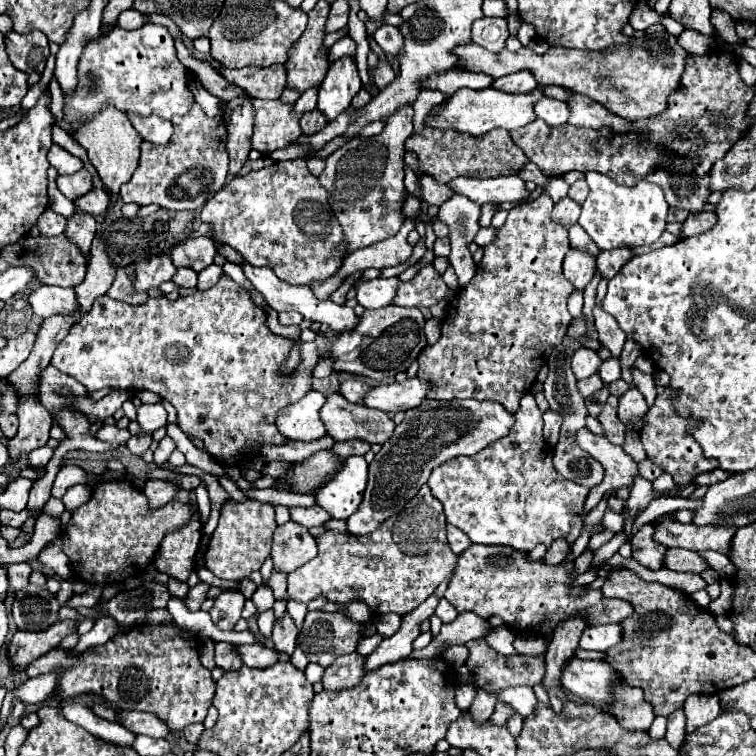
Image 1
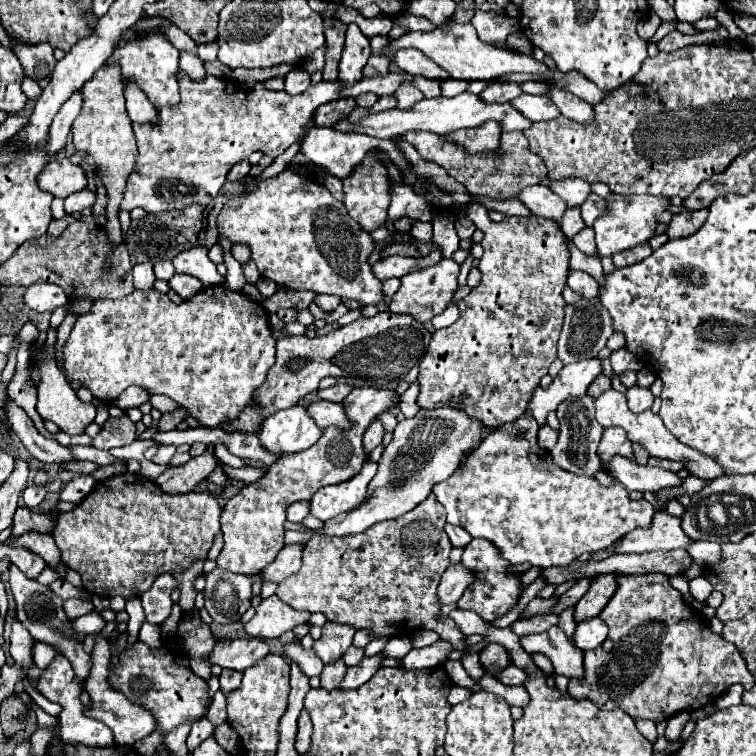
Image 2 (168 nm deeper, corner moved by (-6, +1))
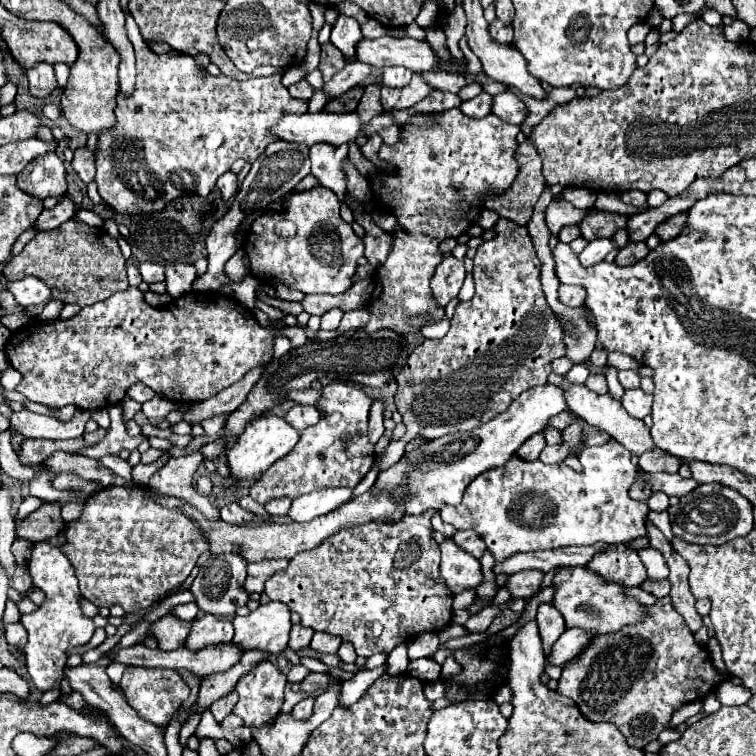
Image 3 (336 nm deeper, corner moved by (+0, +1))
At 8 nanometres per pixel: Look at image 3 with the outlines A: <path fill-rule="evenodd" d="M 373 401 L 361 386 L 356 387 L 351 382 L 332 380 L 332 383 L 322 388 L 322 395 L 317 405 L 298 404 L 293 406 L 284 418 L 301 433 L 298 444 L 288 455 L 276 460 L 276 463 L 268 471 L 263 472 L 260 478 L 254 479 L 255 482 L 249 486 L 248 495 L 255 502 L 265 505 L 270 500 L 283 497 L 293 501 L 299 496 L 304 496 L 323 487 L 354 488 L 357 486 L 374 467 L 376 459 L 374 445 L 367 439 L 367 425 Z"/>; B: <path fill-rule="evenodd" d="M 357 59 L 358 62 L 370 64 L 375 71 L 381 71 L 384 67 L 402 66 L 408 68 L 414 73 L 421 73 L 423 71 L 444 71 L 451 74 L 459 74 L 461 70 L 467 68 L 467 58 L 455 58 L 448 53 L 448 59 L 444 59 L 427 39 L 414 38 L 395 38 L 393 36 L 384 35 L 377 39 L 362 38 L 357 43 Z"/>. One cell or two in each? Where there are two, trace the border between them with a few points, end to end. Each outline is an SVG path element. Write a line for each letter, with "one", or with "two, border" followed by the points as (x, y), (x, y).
A: two, border (317, 405), (320, 412), (320, 420), (312, 425), (308, 425), (299, 432)
B: one

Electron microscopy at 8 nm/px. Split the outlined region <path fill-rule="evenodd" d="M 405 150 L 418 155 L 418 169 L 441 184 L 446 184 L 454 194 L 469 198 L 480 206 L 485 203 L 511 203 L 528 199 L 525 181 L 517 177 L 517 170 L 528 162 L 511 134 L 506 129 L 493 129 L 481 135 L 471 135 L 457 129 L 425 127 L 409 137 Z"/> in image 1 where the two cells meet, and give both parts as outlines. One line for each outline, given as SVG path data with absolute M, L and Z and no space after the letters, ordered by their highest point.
M425 127L418 134L409 137L405 145L405 150L418 155L418 169L441 184L447 184L449 180L459 176L487 179L513 175L528 162L527 156L513 141L510 132L500 128L481 135L471 135L452 128Z
M517 174L487 179L459 176L449 180L446 185L454 194L465 196L480 206L485 203L521 202L530 195L525 189L525 181Z

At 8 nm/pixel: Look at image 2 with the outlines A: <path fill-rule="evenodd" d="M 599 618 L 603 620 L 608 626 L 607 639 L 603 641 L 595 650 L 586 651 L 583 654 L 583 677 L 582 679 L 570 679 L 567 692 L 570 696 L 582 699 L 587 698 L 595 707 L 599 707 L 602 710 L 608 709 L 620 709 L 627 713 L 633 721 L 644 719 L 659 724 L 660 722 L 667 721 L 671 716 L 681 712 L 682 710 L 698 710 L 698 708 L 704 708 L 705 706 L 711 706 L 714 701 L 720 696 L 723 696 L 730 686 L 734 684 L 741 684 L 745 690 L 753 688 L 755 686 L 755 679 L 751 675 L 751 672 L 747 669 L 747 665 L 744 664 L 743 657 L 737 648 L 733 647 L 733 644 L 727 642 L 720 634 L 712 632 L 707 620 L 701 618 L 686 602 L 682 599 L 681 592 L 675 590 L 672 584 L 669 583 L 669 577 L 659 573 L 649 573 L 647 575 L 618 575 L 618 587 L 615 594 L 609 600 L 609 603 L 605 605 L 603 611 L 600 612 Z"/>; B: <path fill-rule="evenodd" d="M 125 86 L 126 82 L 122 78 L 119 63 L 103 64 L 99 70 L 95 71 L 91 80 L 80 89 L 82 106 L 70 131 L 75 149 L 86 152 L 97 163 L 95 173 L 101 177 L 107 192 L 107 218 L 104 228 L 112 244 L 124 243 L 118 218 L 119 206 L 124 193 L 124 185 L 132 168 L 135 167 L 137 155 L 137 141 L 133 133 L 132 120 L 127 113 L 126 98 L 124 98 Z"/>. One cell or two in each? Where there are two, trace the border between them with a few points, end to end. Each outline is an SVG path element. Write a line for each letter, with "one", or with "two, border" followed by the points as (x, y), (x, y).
A: one
B: one

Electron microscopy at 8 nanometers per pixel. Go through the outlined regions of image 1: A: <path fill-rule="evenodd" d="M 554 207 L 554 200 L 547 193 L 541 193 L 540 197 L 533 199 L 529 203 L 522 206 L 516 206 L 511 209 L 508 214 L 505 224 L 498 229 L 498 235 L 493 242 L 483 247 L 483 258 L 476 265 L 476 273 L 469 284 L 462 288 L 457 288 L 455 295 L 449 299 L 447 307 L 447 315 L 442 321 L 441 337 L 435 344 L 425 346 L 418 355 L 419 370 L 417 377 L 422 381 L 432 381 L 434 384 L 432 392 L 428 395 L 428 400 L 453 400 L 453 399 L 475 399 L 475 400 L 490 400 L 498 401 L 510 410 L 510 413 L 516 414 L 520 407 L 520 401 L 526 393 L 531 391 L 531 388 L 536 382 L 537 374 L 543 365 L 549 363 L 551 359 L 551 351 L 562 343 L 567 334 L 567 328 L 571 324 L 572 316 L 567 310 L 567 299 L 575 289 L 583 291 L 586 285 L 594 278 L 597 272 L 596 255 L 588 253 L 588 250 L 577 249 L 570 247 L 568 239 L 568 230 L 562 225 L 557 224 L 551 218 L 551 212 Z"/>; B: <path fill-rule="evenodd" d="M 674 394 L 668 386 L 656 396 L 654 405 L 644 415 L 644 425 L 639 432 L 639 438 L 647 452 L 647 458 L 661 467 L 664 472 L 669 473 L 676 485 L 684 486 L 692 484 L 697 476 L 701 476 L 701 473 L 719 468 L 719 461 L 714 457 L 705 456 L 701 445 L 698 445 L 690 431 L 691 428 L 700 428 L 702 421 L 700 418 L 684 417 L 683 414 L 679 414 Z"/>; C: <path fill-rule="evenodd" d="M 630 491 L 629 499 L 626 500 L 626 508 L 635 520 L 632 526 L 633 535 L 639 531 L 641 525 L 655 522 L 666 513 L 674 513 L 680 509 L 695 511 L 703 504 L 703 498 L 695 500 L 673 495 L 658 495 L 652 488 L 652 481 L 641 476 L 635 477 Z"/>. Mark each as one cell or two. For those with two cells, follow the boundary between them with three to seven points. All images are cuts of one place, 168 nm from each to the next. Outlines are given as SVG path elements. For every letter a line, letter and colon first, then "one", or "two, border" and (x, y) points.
A: two, border (570, 247), (562, 259), (561, 272), (576, 288)
B: one
C: two, border (659, 495), (646, 506), (634, 518)

